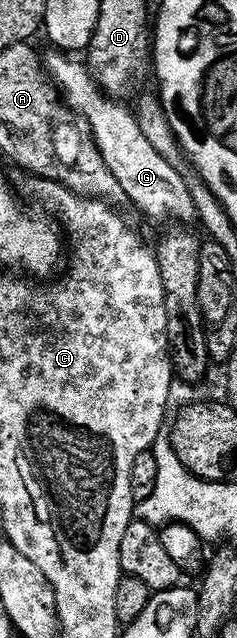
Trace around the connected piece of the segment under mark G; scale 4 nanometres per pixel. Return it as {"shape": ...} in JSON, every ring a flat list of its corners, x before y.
{"shape":[[51,50,45,56,45,71,57,85,66,107,76,117,84,116,79,118,85,121,94,136,95,144,101,150,101,158,105,158,105,166,109,166,117,182,121,182,121,190,125,190,127,200,135,203,151,220,194,221,197,215,184,173,179,173,180,169,176,165,165,162,165,158,153,150,149,138,145,138,141,130,136,113,119,104,123,102,108,96,91,75,88,65,78,64,75,60,78,59]]}

